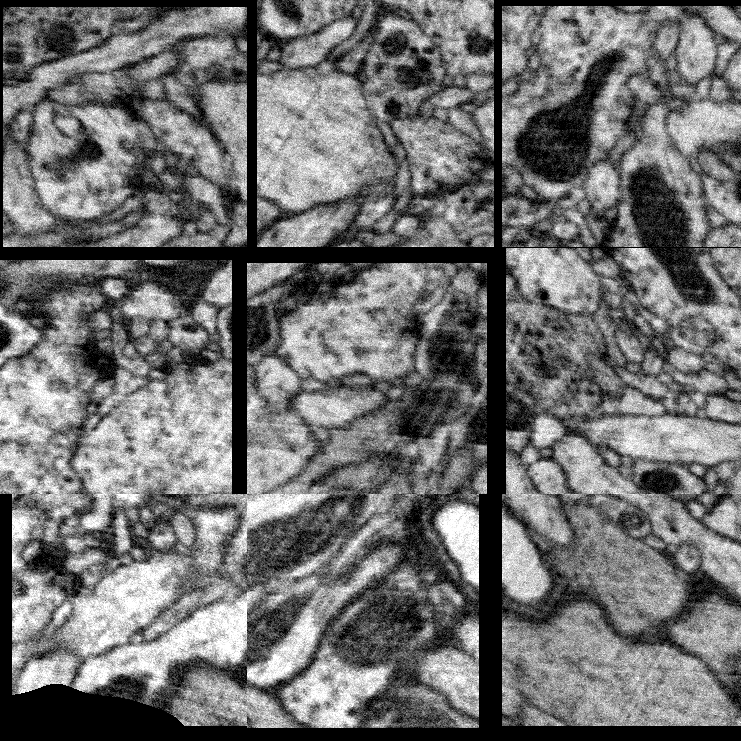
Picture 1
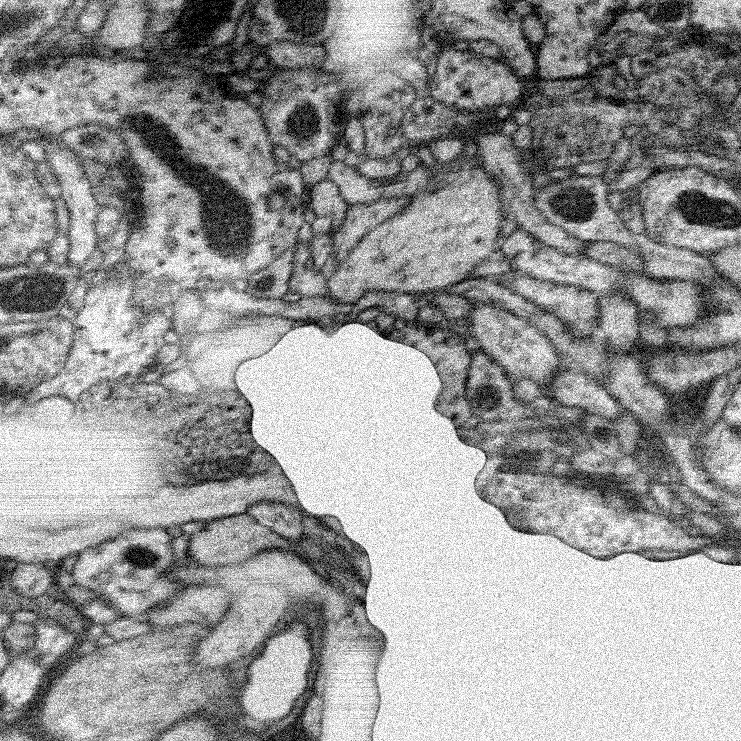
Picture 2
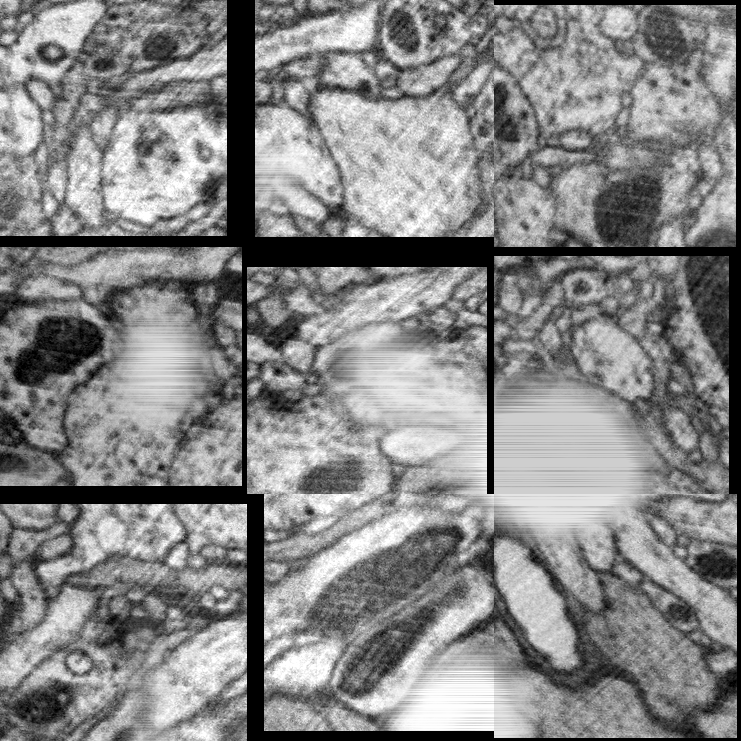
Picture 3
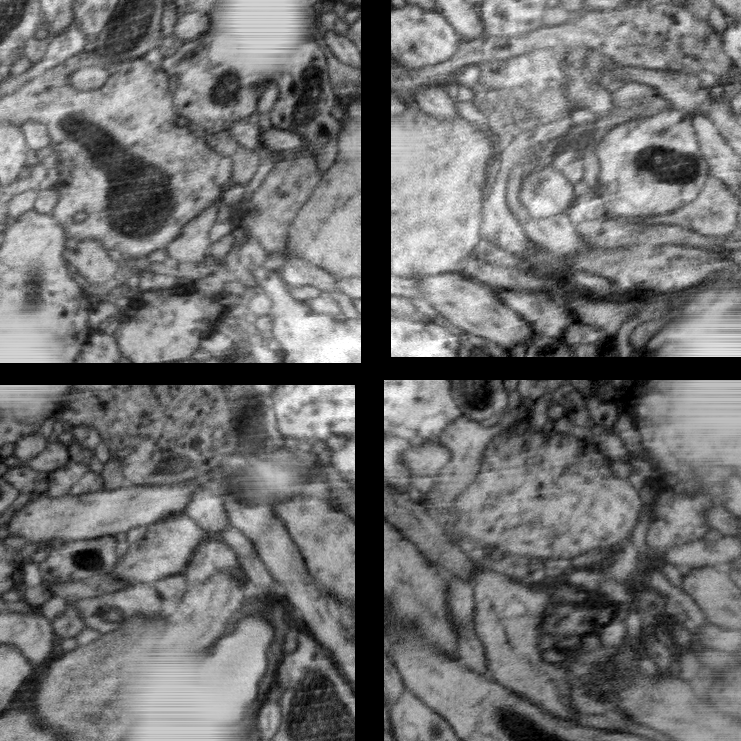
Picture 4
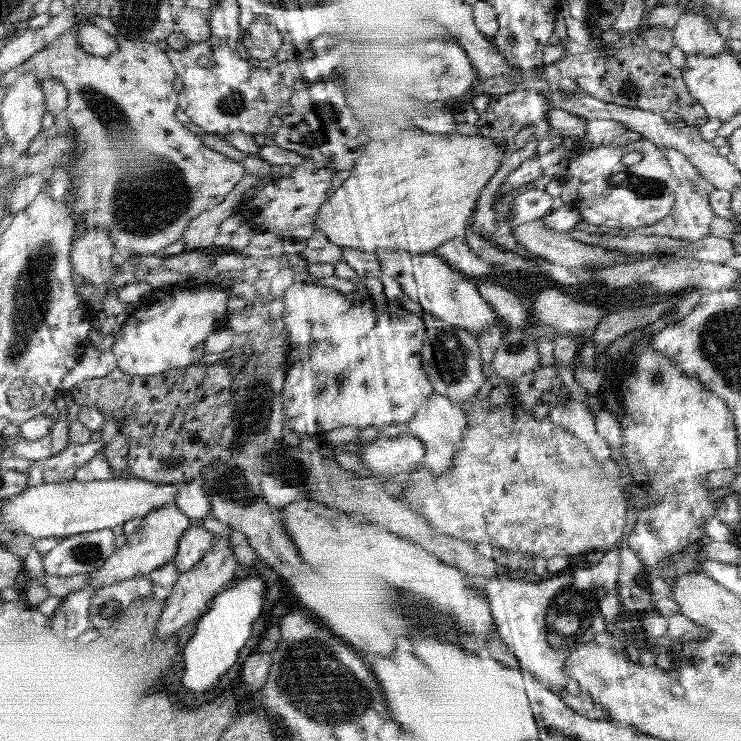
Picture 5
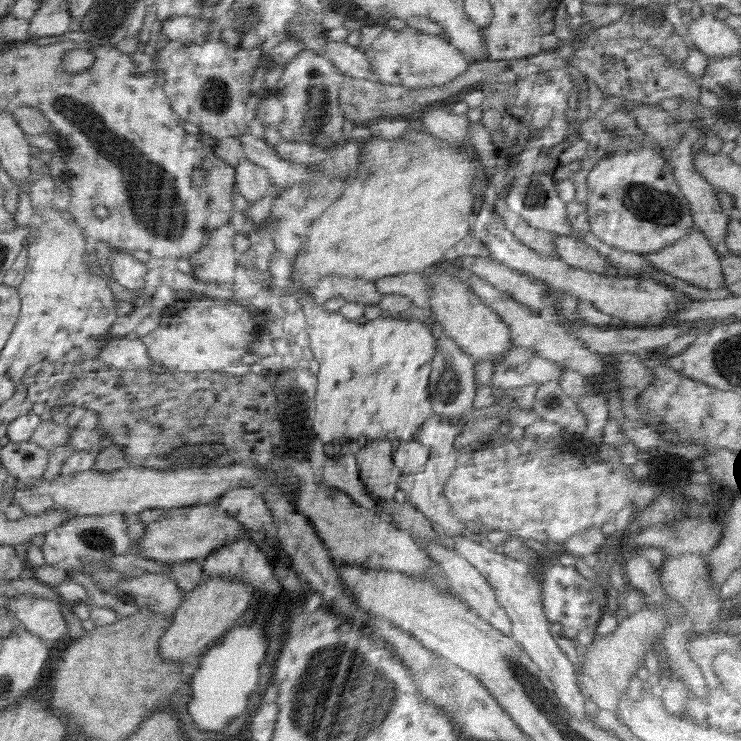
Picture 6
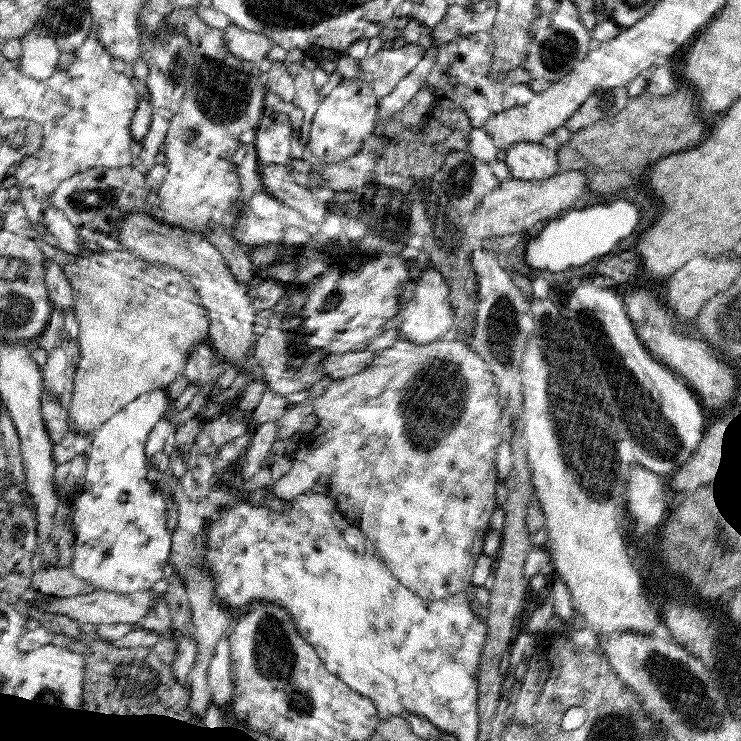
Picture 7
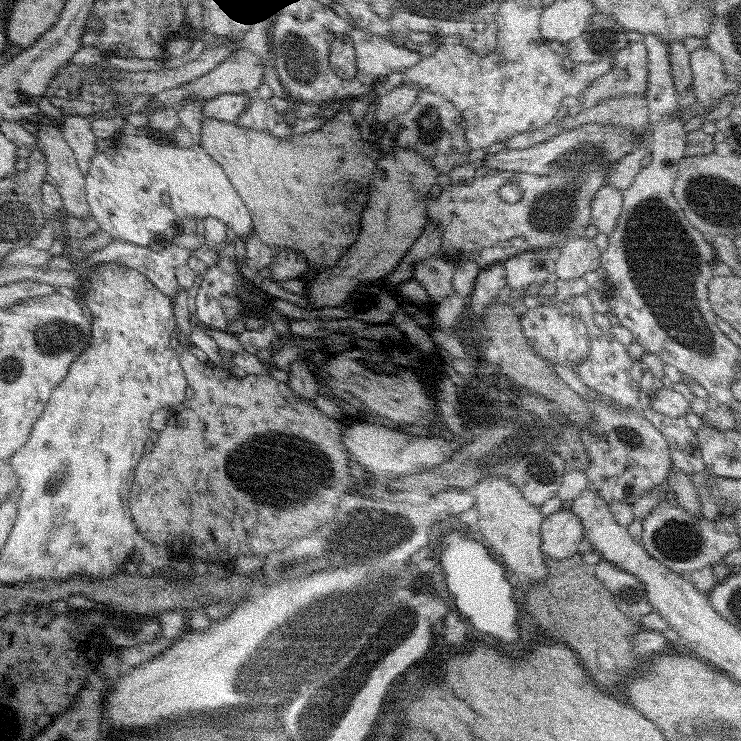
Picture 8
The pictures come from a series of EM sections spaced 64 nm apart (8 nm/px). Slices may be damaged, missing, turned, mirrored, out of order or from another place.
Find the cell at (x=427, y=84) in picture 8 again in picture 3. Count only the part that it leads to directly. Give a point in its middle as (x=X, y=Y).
(x=582, y=85)

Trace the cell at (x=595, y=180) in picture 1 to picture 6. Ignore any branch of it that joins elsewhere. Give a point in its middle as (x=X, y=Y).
(x=128, y=272)

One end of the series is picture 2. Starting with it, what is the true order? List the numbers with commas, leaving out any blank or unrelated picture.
2, 6, 4, 5, 1, 3, 7, 8

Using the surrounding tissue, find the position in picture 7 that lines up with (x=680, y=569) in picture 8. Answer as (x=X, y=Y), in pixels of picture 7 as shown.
(x=589, y=48)

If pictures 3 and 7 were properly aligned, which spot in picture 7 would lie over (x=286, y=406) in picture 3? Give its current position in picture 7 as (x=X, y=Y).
(x=323, y=429)

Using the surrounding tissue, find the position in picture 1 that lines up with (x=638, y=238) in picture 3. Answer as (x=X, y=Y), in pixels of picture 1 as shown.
(x=567, y=169)

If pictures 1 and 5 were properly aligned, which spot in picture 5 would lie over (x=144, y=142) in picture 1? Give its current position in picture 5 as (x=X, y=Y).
(x=563, y=176)

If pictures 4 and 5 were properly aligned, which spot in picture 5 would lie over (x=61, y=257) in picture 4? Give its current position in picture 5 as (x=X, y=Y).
(x=62, y=261)

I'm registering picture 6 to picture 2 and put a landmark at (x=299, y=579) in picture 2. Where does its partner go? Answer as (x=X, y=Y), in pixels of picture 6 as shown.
(x=261, y=587)

